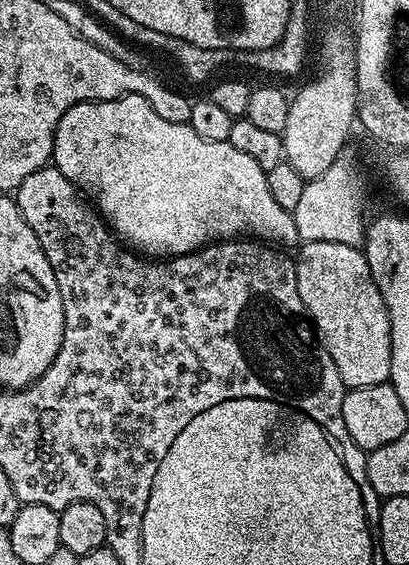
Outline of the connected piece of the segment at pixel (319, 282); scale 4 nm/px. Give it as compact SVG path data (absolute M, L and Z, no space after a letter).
M307 241L298 251L296 283L300 299L304 303L318 340L326 348L328 355L332 355L332 363L336 363L336 371L340 371L340 379L346 384L347 390L387 384L392 367L390 320L384 307L384 299L372 279L365 252L353 245L327 241Z

